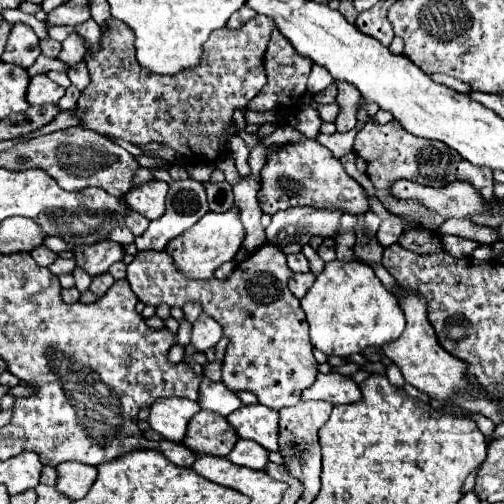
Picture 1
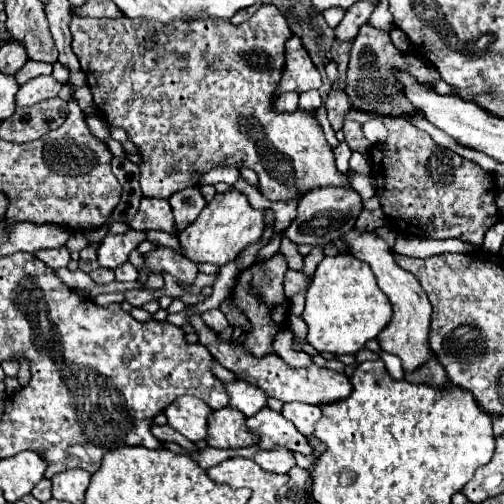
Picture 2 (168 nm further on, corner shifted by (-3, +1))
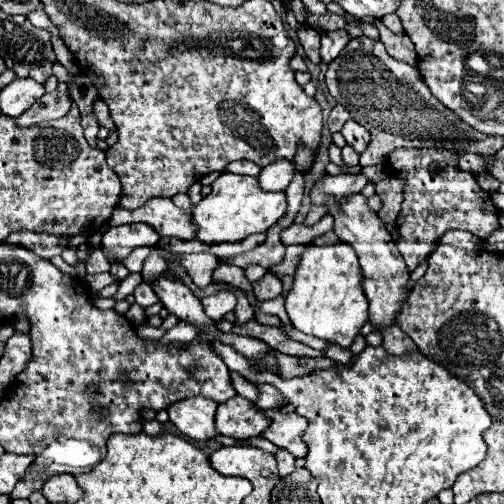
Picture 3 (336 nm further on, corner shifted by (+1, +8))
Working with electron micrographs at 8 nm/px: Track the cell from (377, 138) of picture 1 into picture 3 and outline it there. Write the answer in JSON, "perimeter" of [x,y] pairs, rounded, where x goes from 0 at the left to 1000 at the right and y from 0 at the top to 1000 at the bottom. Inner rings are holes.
{"perimeter":[[[786,294],[766,317],[774,341],[782,341],[802,361],[802,397],[786,440],[794,472],[786,476],[786,486],[813,540],[857,502],[861,480],[889,456],[925,456],[948,472],[960,472],[992,452],[988,421],[972,385],[948,369],[937,341],[909,333],[909,317],[913,310],[905,302],[889,302],[885,294]]]}

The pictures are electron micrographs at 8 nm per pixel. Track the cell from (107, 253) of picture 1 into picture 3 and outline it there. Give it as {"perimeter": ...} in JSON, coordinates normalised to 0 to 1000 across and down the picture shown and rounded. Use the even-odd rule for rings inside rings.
{"perimeter":[[[246,444],[214,452],[202,468],[198,496],[230,516],[250,512],[274,488],[310,488],[317,468],[294,444]]]}

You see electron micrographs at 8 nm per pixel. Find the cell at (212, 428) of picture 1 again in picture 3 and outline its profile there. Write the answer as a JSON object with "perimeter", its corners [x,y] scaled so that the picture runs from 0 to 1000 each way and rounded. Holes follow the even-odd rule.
{"perimeter":[[[464,786],[452,798],[433,802],[429,813],[429,857],[468,873],[492,873],[516,865],[532,849],[536,833],[508,813],[500,798],[480,786]]]}

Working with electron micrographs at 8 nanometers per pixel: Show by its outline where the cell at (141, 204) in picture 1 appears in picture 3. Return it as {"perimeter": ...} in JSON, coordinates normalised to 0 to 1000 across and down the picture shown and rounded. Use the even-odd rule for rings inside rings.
{"perimeter":[[[310,393],[294,397],[286,409],[270,417],[230,413],[218,433],[218,448],[242,448],[262,440],[290,440],[302,448],[317,468],[341,468],[353,476],[381,476],[389,452],[381,448],[381,425],[357,421],[341,397]]]}

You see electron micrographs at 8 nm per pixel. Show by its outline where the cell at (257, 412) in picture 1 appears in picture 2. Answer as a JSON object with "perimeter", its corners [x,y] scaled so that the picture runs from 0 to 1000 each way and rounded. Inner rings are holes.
{"perimeter":[[[524,808],[524,815],[512,815],[512,823],[500,823],[488,831],[492,851],[516,867],[516,887],[567,887],[579,899],[615,903],[619,887],[603,871],[603,863],[556,819]]]}

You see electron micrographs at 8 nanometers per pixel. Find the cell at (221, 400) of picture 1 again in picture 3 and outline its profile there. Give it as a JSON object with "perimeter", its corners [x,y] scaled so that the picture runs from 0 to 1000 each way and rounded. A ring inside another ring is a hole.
{"perimeter":[[[512,762],[512,794],[504,798],[504,806],[512,813],[532,813],[532,810],[552,810],[552,806],[563,806],[567,794],[560,790],[560,782],[536,766],[536,762]]]}

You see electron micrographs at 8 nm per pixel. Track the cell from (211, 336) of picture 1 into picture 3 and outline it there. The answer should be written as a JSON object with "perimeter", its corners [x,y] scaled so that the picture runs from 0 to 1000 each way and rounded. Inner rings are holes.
{"perimeter":[[[433,579],[425,587],[413,587],[413,591],[401,591],[401,607],[405,607],[405,619],[421,631],[421,635],[440,635],[448,619],[460,619],[464,607],[468,607],[468,587],[460,579]]]}

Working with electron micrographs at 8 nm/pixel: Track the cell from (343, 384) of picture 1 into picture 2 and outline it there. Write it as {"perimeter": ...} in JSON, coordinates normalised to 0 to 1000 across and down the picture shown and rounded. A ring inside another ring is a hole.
{"perimeter":[[[393,621],[373,625],[373,641],[389,653],[397,681],[421,700],[421,708],[444,724],[448,732],[456,732],[460,740],[472,744],[472,752],[484,752],[492,760],[508,760],[508,768],[524,768],[524,776],[532,776],[536,788],[548,788],[563,800],[571,796],[595,796],[595,800],[615,800],[615,804],[635,804],[635,800],[659,800],[659,796],[675,796],[687,792],[698,780],[698,764],[690,756],[687,744],[667,740],[659,732],[647,728],[631,728],[623,720],[607,724],[607,728],[575,728],[567,724],[552,704],[536,700],[524,708],[504,708],[484,681],[468,681],[468,677],[440,677],[433,669],[433,661],[425,661],[417,649],[409,649],[409,641],[401,637],[401,629]]]}

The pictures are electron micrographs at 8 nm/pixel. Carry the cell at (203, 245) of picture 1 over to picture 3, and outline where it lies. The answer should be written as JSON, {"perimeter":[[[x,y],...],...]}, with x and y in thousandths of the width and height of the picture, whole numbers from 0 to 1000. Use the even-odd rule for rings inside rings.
{"perimeter":[[[440,345],[425,357],[421,381],[401,393],[397,405],[381,417],[381,444],[389,456],[389,476],[409,484],[429,480],[476,480],[496,464],[528,460],[548,444],[567,421],[563,381],[524,381],[512,369],[512,353],[476,349],[476,345]]]}

